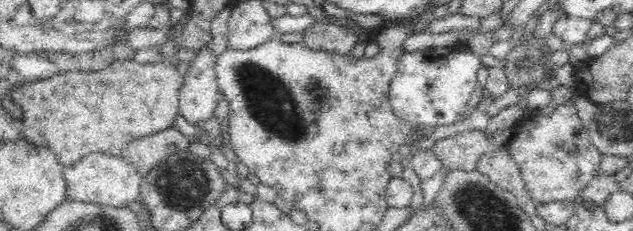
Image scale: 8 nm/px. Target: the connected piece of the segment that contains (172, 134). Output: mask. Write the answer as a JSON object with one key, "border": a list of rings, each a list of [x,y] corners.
{"border":[[[176,127],[155,132],[149,137],[131,141],[121,157],[131,161],[141,177],[145,177],[167,155],[189,147],[188,136],[179,132]]]}

